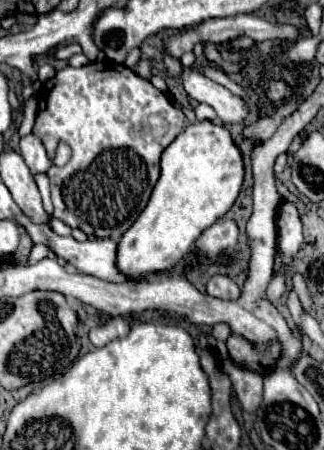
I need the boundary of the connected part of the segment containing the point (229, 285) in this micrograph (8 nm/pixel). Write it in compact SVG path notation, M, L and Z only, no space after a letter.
M214 275L206 283L206 293L216 299L238 299L240 287L226 275Z

